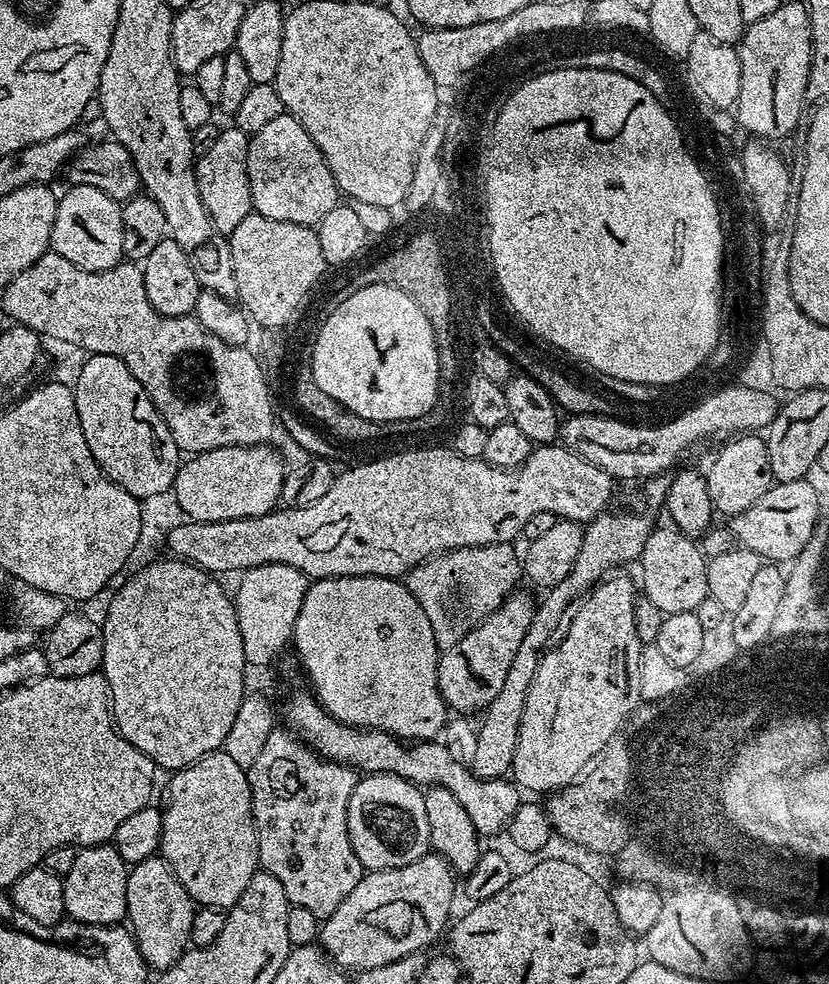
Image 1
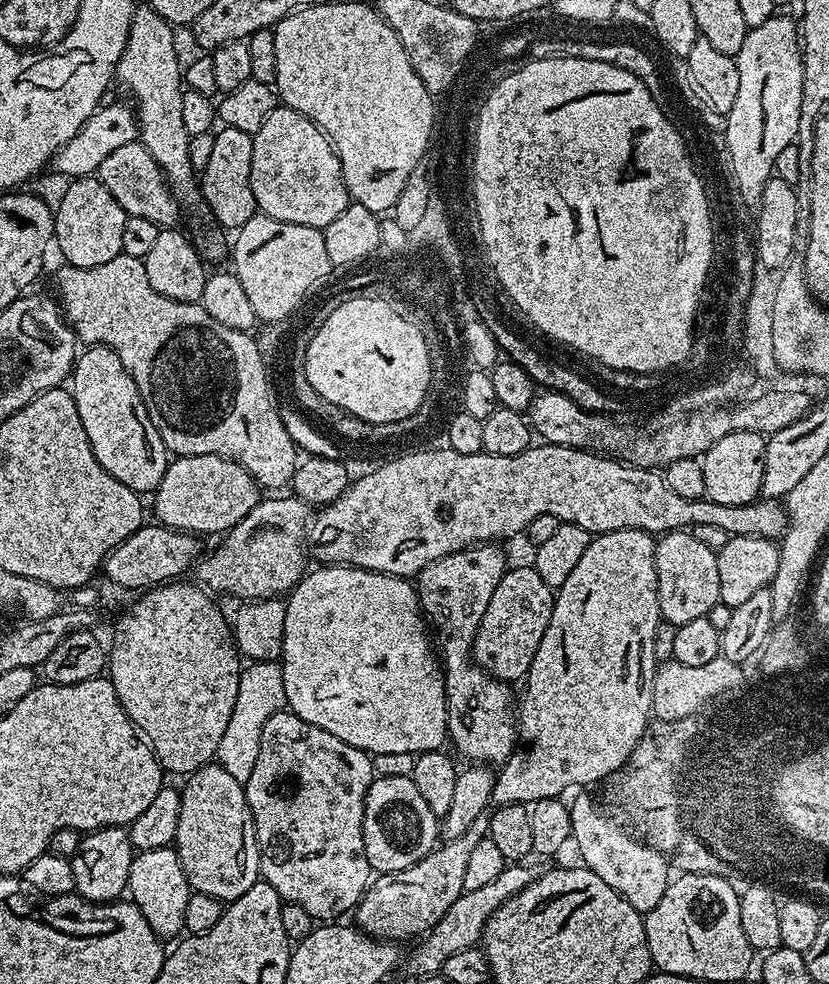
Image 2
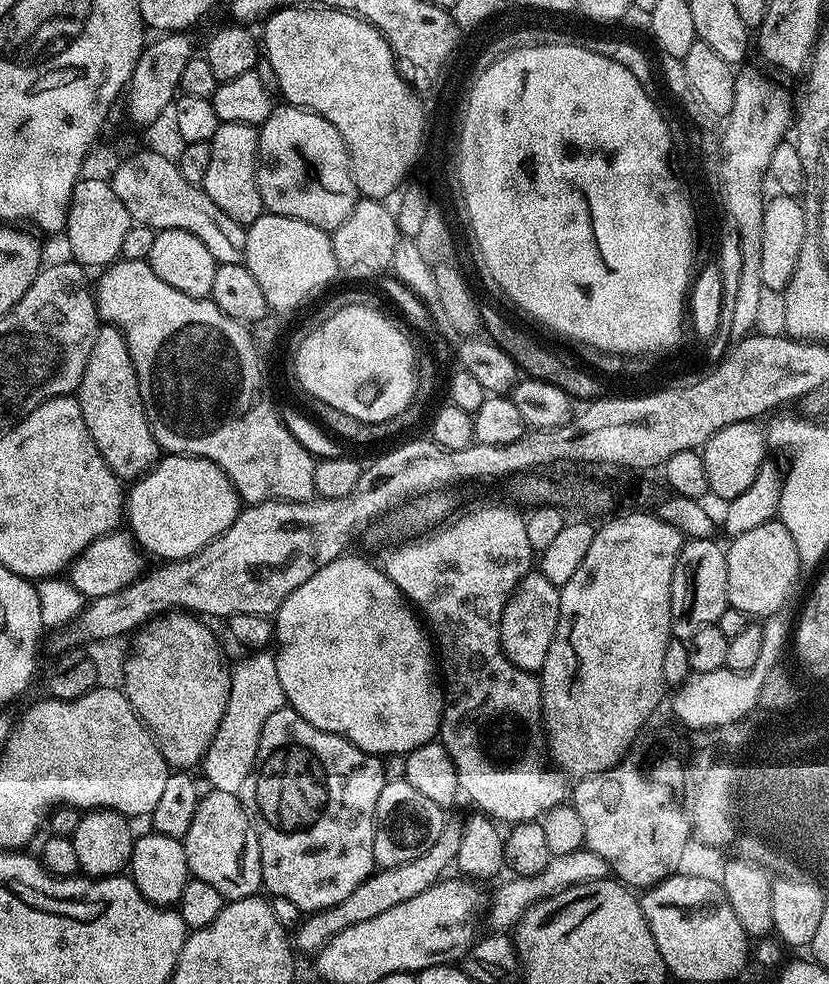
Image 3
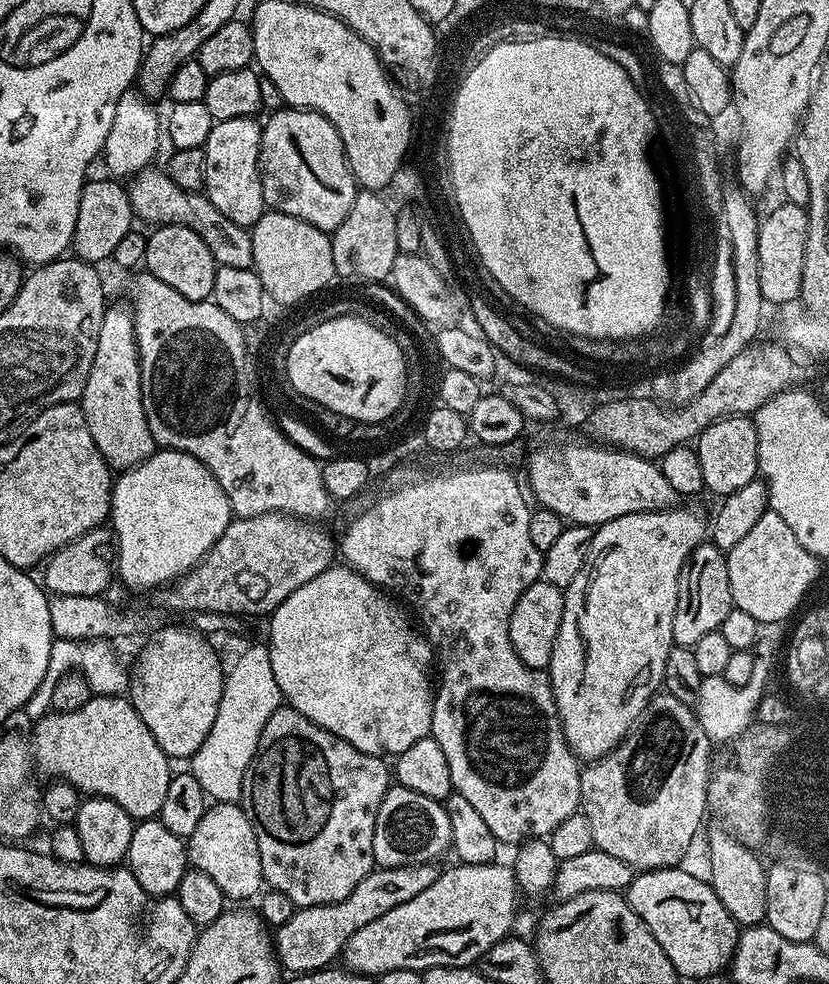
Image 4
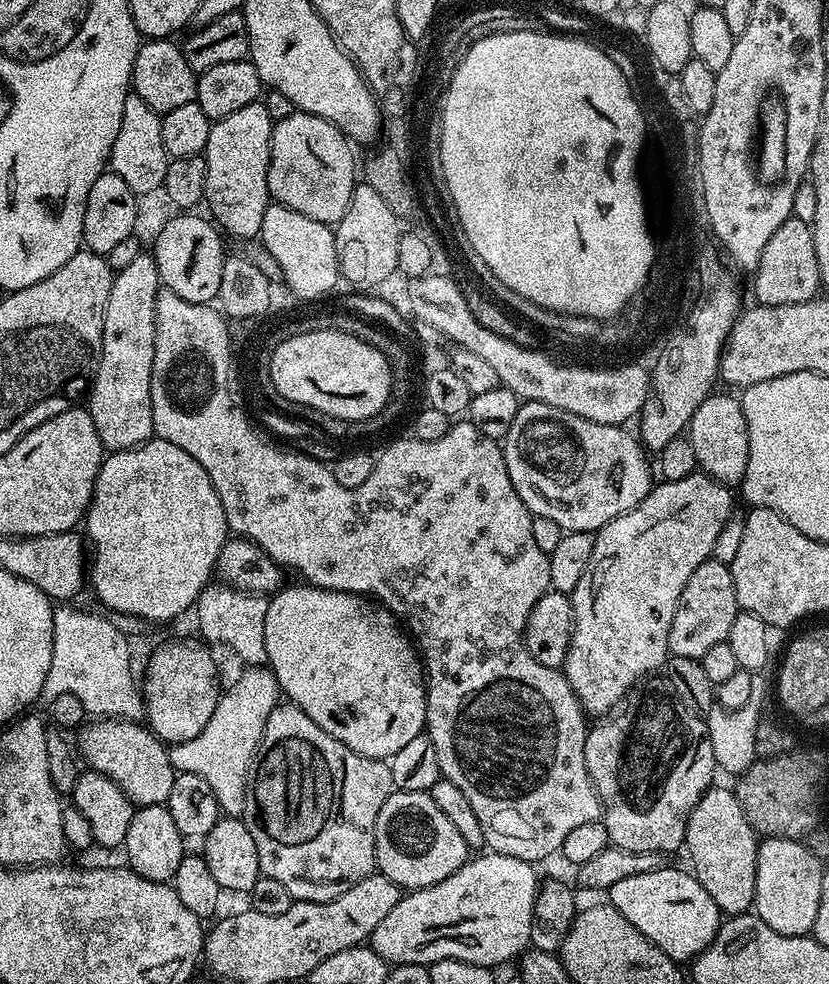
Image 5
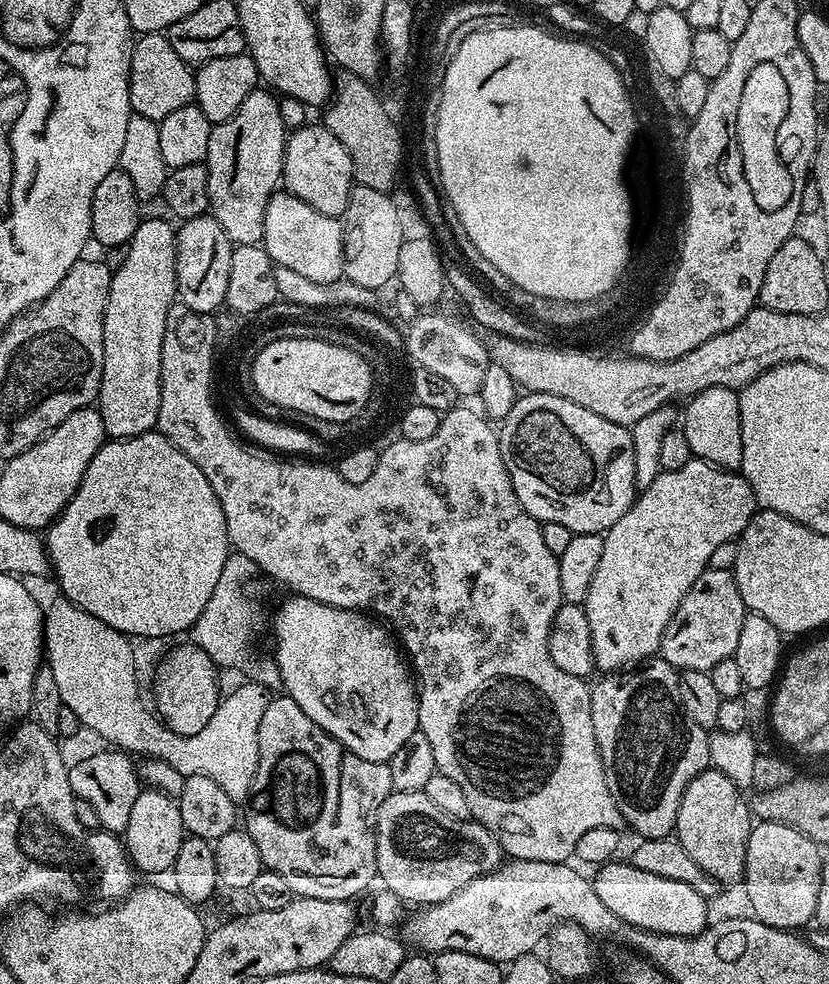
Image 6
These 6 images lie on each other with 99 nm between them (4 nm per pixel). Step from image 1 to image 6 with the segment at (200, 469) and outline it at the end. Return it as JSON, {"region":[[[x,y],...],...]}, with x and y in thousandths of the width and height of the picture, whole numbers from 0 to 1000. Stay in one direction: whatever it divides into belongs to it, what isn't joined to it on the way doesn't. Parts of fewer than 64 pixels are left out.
{"region":[[[185,437],[151,447],[131,446],[121,454],[118,461],[109,465],[109,474],[104,474],[104,482],[89,506],[55,538],[55,560],[65,588],[71,595],[71,605],[76,609],[104,620],[104,624],[113,624],[113,628],[128,632],[128,636],[148,642],[156,648],[162,646],[212,648],[207,646],[215,645],[216,642],[226,643],[247,619],[248,612],[252,611],[253,604],[257,603],[258,596],[267,586],[268,575],[273,572],[277,554],[268,514],[258,498],[253,498],[253,490],[248,490],[248,482],[244,482],[244,478],[239,478],[239,474],[234,474],[234,470],[229,470],[229,465],[224,465],[224,461],[220,461],[220,457],[215,457],[192,437]]]}

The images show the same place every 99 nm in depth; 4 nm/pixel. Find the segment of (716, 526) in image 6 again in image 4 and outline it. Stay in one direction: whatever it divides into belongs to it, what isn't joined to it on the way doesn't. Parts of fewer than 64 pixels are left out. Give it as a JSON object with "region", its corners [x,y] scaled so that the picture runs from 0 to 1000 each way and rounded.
{"region":[[[800,516],[793,520],[771,520],[755,522],[750,526],[741,526],[736,530],[723,534],[714,542],[714,553],[709,556],[709,566],[697,579],[692,591],[679,599],[680,619],[678,620],[678,636],[673,636],[673,648],[668,652],[668,661],[663,665],[663,673],[659,680],[661,692],[666,694],[668,713],[673,722],[676,737],[680,743],[680,752],[685,761],[694,766],[701,774],[718,774],[739,764],[753,753],[753,748],[762,741],[762,737],[777,728],[777,718],[793,706],[794,700],[801,694],[803,681],[803,665],[808,665],[812,658],[811,645],[813,644],[813,616],[818,616],[818,591],[823,583],[823,575],[830,570],[831,563],[842,554],[850,552],[856,541],[856,533],[840,516]]]}

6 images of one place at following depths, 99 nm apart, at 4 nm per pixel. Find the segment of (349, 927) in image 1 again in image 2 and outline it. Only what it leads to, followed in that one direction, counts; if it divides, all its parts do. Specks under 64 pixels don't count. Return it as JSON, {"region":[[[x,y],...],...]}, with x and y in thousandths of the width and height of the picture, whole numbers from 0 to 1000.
{"region":[[[591,823],[577,827],[567,843],[555,852],[532,857],[499,880],[480,887],[455,891],[439,907],[427,925],[428,938],[435,946],[455,954],[484,957],[487,953],[513,950],[543,925],[561,900],[562,875],[568,865],[589,850]]]}

